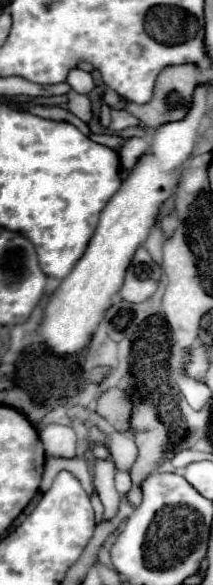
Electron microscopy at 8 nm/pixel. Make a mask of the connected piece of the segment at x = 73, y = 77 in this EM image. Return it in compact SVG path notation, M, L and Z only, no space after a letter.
M80 68L70 70L66 82L68 82L70 88L76 90L78 94L86 94L86 96L88 96L88 94L94 90L94 80L92 80L92 76L90 76L88 72L80 70Z

